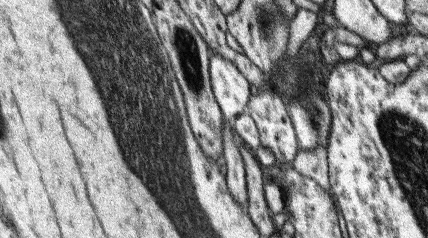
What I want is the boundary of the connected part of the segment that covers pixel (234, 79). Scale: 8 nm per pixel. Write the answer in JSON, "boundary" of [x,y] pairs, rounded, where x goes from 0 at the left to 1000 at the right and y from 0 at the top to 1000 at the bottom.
{"boundary":[[[488,210],[488,336],[502,437],[521,496],[544,521],[549,487],[568,479],[582,420],[582,336],[554,294],[554,277],[526,235]]]}

